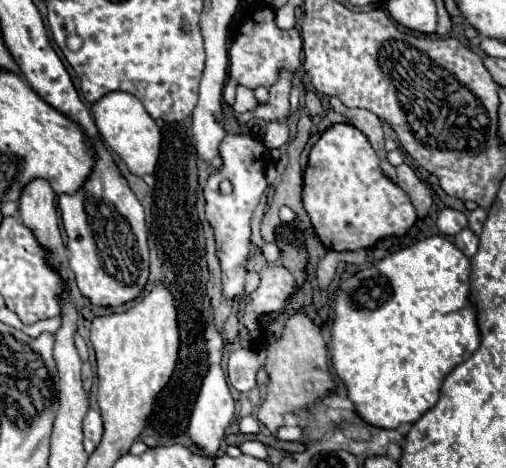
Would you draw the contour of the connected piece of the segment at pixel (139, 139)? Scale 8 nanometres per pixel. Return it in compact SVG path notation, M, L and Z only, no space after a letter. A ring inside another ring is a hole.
M109 92L97 102L91 104L91 112L95 118L95 124L101 132L103 142L109 150L113 150L129 168L131 174L145 176L153 174L155 162L159 158L159 128L155 120L145 112L143 104L127 92Z

